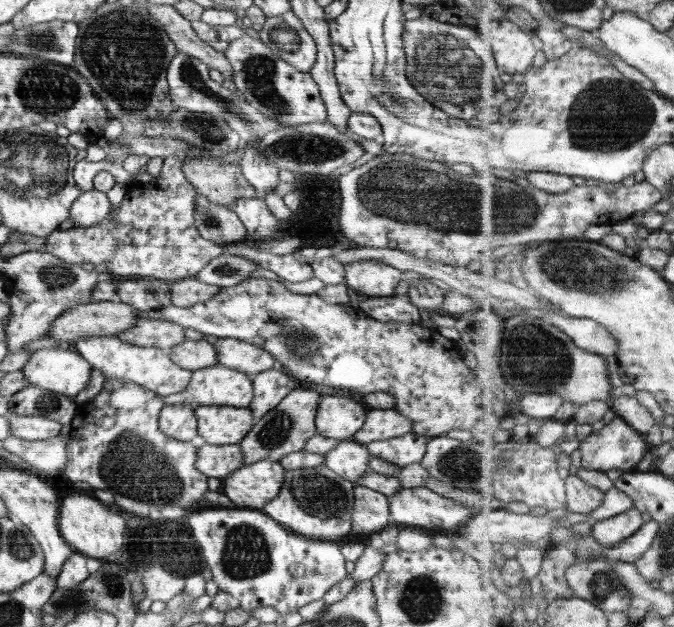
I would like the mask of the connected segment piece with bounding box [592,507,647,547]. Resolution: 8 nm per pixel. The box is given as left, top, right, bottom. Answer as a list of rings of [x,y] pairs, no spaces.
[[[638,507],[616,516],[599,520],[593,526],[592,534],[604,546],[616,546],[634,536],[647,522],[644,511]]]

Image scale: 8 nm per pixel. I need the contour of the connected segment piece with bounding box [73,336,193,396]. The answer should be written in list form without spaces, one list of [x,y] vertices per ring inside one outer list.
[[[92,336],[73,344],[73,349],[84,357],[93,370],[100,370],[107,378],[119,378],[156,392],[160,396],[176,394],[185,390],[193,371],[180,368],[167,350],[162,348],[132,346],[114,336]]]

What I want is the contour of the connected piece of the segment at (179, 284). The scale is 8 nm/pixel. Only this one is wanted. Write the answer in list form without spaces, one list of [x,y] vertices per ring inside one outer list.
[[[195,278],[171,282],[170,300],[173,306],[189,308],[211,300],[222,289],[199,282]]]

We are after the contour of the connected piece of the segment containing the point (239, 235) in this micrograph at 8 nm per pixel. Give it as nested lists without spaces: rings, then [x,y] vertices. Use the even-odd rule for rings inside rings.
[[[199,192],[194,218],[196,228],[206,240],[222,244],[247,242],[247,230],[238,215],[230,208],[210,202]]]

